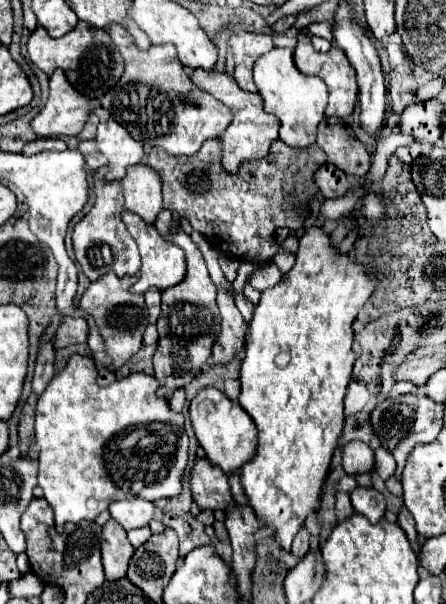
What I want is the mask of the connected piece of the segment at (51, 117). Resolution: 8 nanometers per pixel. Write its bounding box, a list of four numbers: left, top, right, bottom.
[31,69,91,137]

